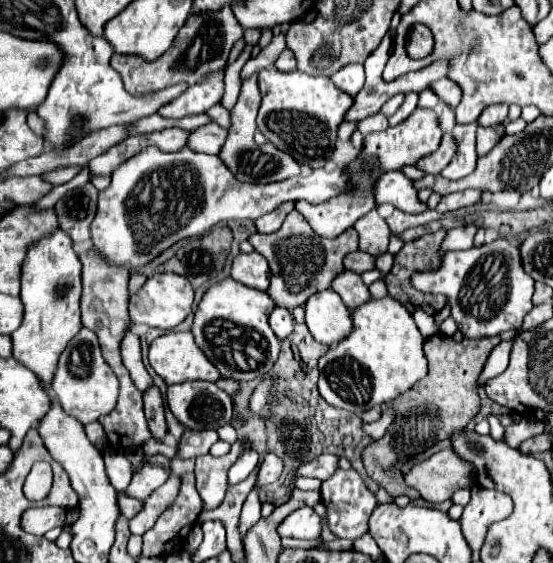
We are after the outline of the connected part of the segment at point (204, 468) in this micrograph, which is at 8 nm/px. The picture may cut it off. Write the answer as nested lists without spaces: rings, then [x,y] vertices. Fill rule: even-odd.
[[[237,440],[231,446],[231,452],[221,458],[215,458],[211,454],[197,458],[197,464],[195,464],[197,492],[207,504],[207,510],[213,510],[223,502],[223,496],[227,490],[227,472],[241,452],[243,452],[243,442]]]

